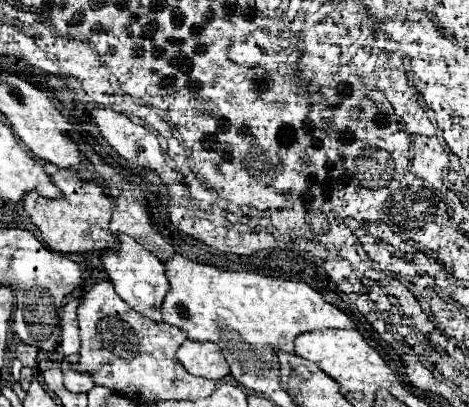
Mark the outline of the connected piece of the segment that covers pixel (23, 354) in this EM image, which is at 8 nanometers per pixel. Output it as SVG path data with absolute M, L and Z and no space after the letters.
M18 344L16 348L18 360L22 362L22 366L28 366L28 368L36 368L36 354L38 354L38 348L30 344Z

